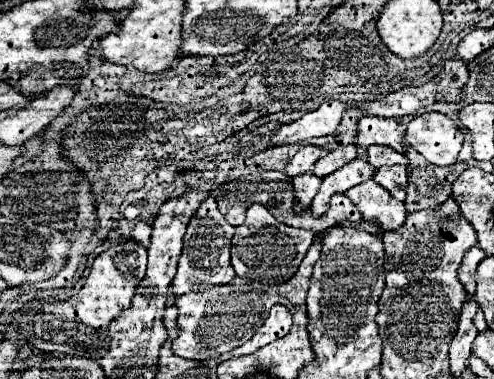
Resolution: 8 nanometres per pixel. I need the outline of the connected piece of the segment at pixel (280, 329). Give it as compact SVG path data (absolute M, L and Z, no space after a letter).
M276 304L270 310L264 324L258 328L258 332L250 338L250 352L254 352L254 350L258 350L258 348L286 336L290 326L292 326L292 314L282 304Z

